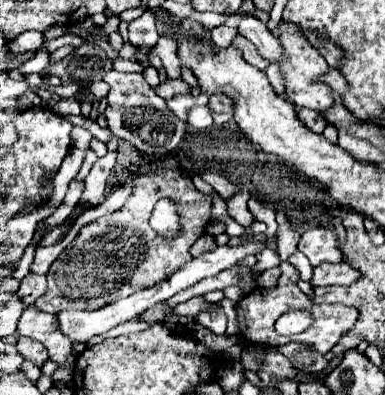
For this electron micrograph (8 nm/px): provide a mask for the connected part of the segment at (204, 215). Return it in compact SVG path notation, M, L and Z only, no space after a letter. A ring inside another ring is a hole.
M151 170L137 176L127 204L117 212L83 226L63 254L51 264L47 272L47 292L37 298L35 306L49 314L59 314L61 310L99 310L119 298L161 282L167 274L191 260L189 248L205 234L211 220L211 206L211 196L197 192L191 176L183 170ZM161 198L177 202L181 232L179 238L175 236L171 242L149 226L149 216L155 202Z

